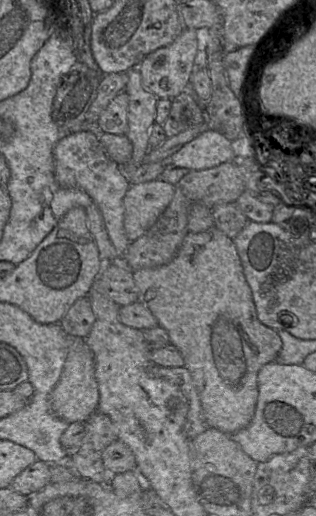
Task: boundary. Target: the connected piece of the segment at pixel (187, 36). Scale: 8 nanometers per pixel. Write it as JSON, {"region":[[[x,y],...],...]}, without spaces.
{"region":[[[184,28],[171,44],[148,54],[137,66],[143,86],[158,99],[172,100],[184,92],[190,76],[195,70],[195,59],[198,55],[200,41],[201,34],[198,30]]]}

